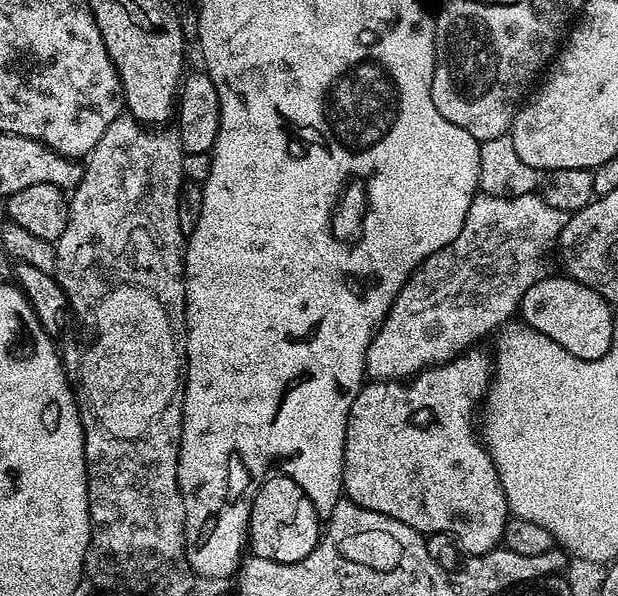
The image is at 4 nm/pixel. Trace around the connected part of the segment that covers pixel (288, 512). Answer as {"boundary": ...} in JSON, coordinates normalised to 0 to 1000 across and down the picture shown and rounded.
{"boundary":[[[458,795],[435,797],[417,817],[405,847],[401,919],[414,936],[450,945],[479,945],[495,938],[515,916],[521,883],[518,866],[497,829],[469,800]]]}

